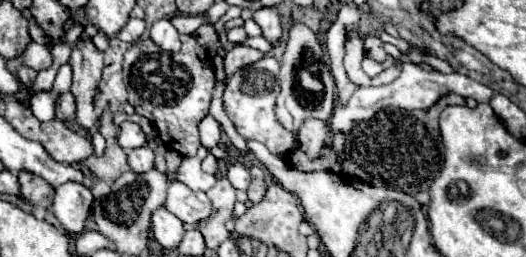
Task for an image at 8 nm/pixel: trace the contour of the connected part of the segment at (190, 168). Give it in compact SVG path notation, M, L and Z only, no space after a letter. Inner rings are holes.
M201 145L196 156L184 157L174 179L186 183L190 189L196 189L196 191L208 191L212 185L216 185L216 181L218 181L216 175L204 173L201 168L201 161L208 153L210 150Z

